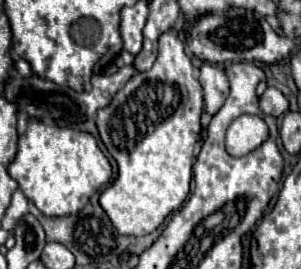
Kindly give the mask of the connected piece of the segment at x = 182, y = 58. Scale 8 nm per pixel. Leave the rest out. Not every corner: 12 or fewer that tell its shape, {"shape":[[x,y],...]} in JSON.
{"shape":[[176,28],[100,108],[100,206],[146,236],[190,192],[202,86]]}

